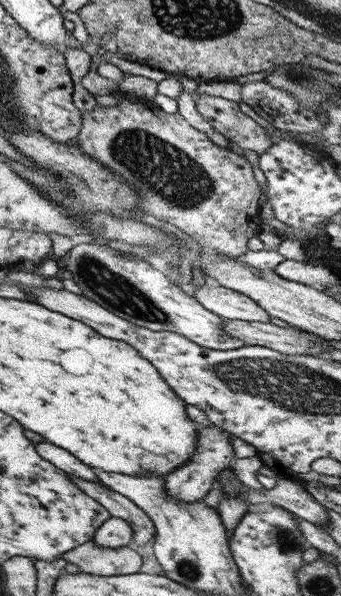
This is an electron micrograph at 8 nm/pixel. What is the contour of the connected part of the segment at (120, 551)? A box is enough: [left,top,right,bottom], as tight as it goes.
[60,541,141,576]

